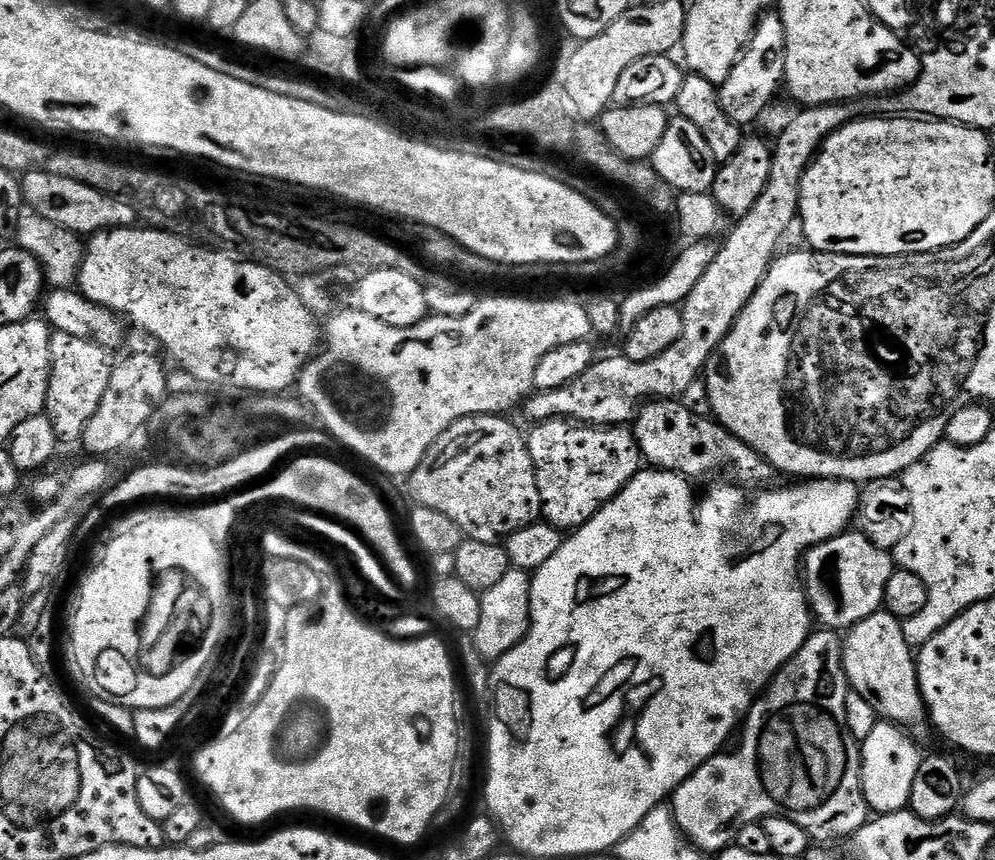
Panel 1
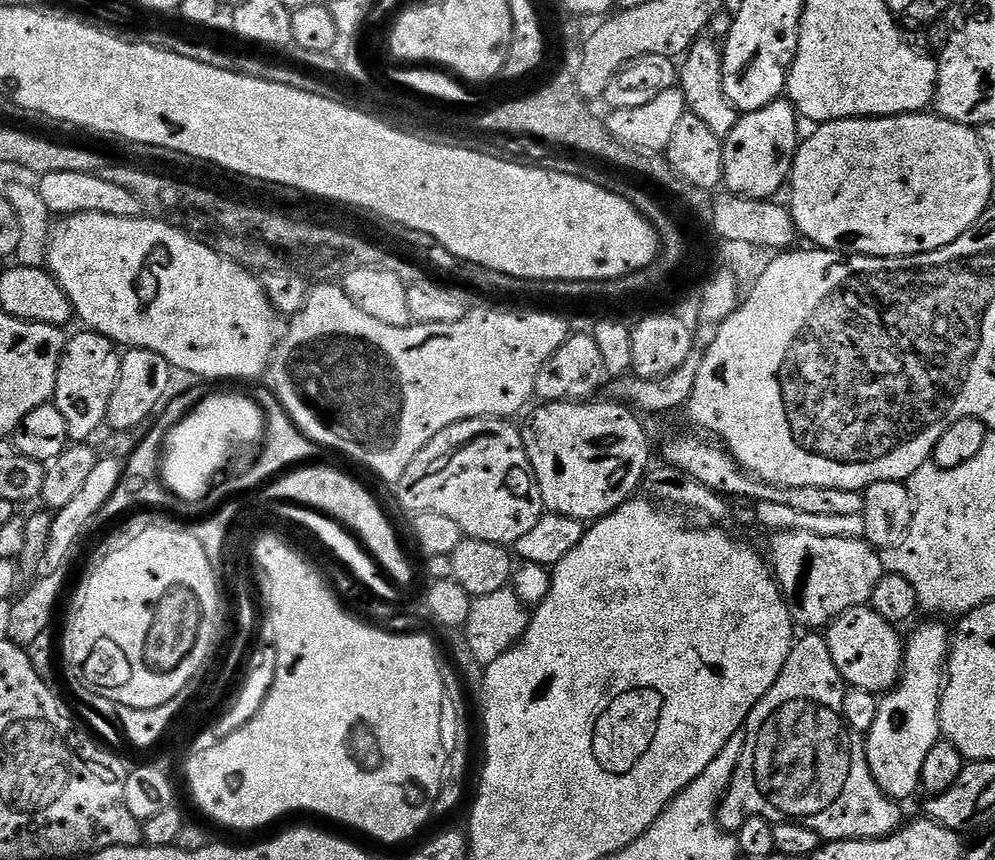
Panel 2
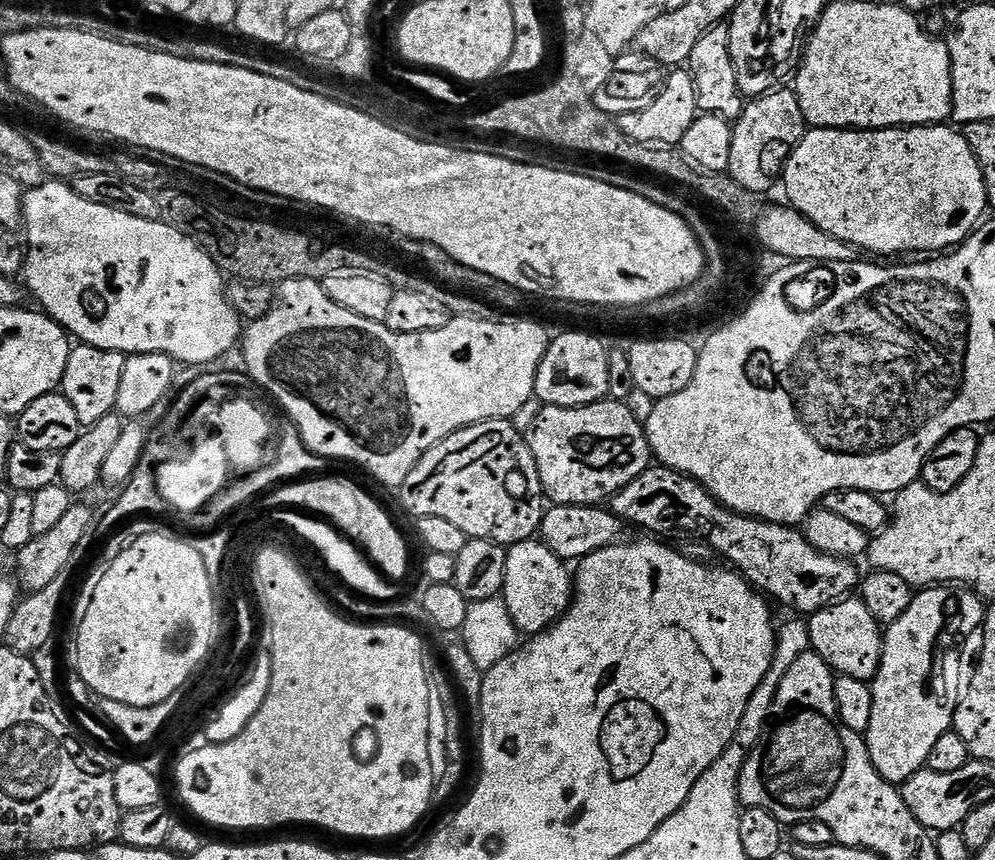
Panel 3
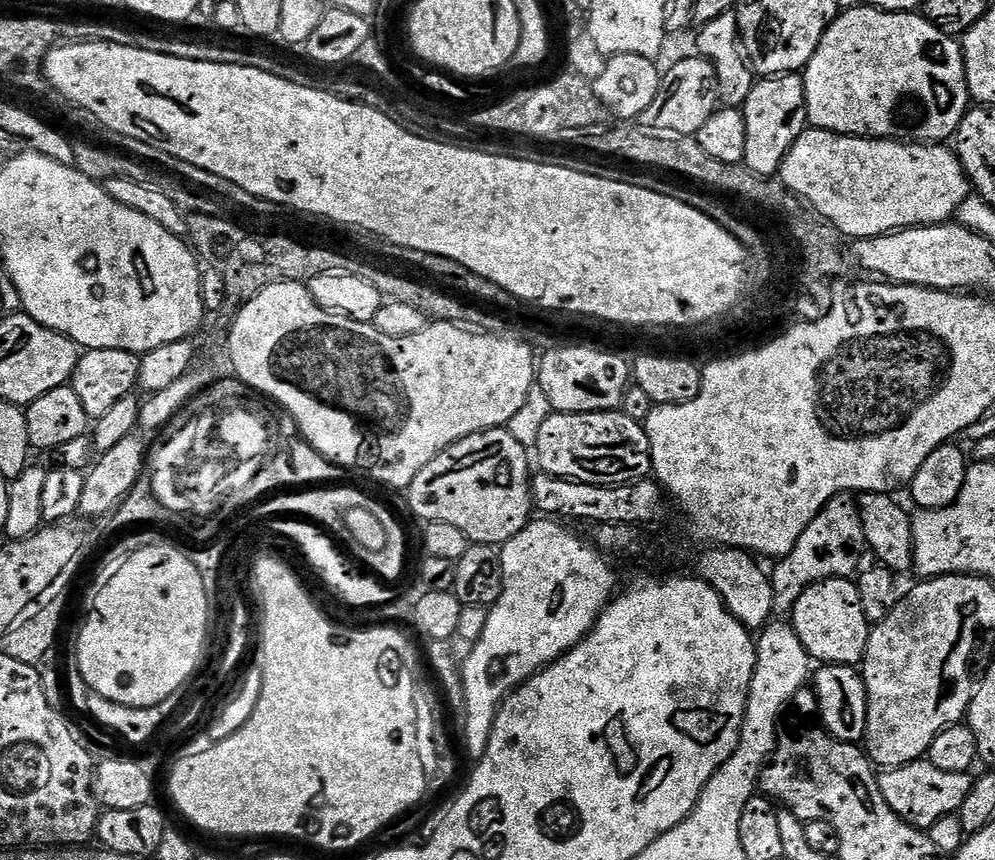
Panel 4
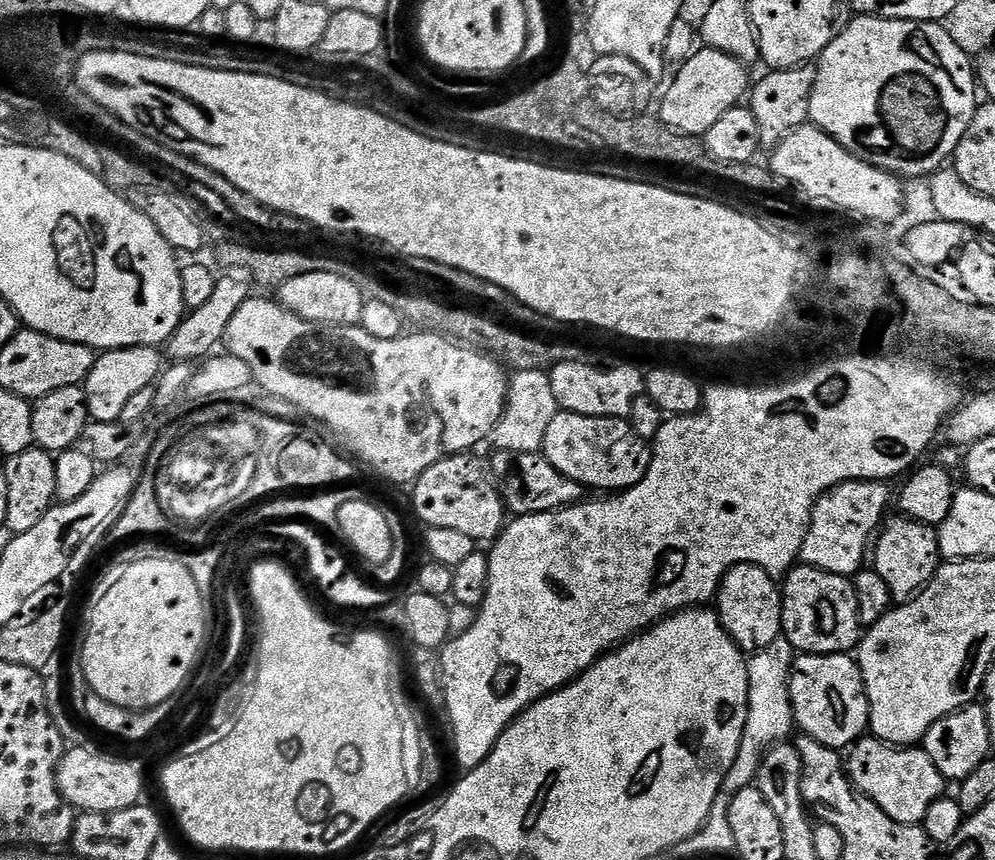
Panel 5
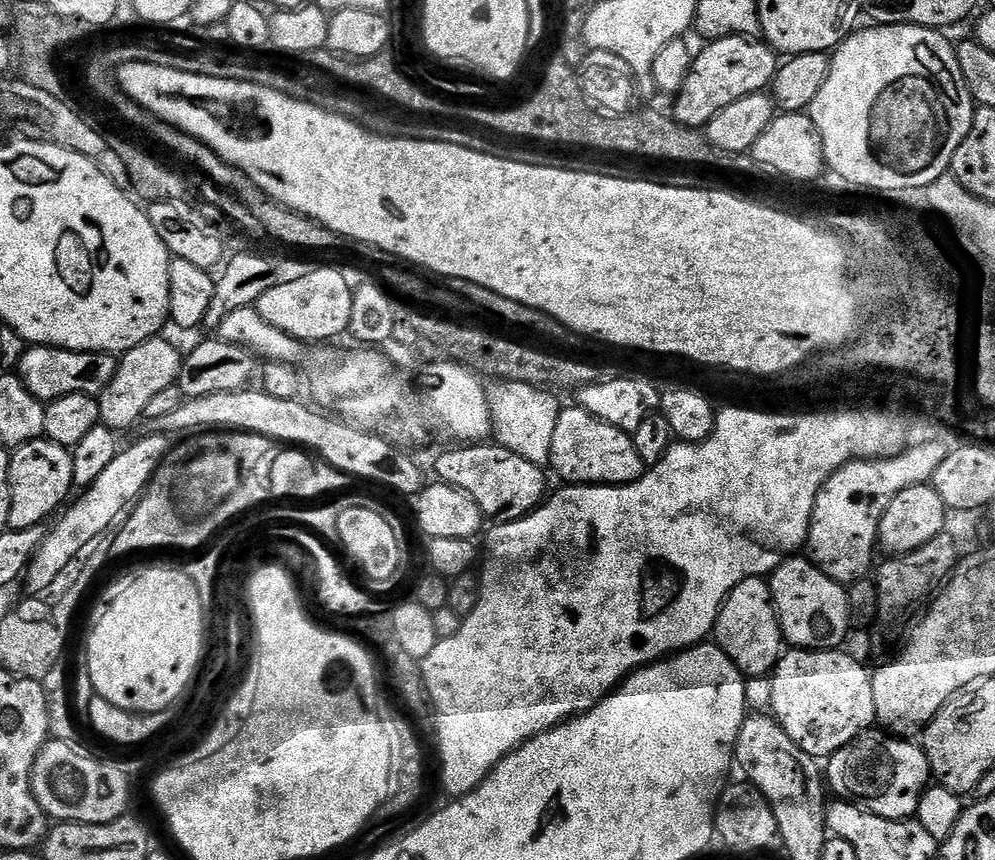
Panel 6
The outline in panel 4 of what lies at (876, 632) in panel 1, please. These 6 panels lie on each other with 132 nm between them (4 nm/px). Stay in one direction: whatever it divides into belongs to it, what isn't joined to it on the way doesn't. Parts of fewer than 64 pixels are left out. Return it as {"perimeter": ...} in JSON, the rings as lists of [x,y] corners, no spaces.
{"perimeter":[[[851,579],[820,580],[802,590],[798,602],[794,602],[792,607],[790,623],[813,661],[821,665],[849,666],[859,665],[863,661],[870,625],[866,610],[862,610],[862,594],[858,594],[858,586]]]}

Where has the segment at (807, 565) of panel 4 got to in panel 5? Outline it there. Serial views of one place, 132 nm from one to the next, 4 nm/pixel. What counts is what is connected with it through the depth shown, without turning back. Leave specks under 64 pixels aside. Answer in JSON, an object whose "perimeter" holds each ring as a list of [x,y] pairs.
{"perimeter":[[[848,480],[822,493],[808,523],[800,560],[830,574],[855,577],[865,567],[864,555],[869,555],[870,545],[889,511],[888,488],[887,483],[878,480]]]}

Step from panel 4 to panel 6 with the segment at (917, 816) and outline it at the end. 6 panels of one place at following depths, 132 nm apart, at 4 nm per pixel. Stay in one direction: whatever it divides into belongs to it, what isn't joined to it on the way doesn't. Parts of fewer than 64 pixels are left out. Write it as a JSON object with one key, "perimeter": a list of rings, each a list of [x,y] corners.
{"perimeter":[[[869,730],[867,732],[860,732],[852,739],[852,741],[846,746],[842,746],[837,752],[833,752],[831,756],[826,760],[826,784],[829,789],[832,788],[836,791],[835,795],[841,800],[847,800],[849,802],[855,801],[855,803],[865,807],[869,812],[872,812],[875,816],[881,816],[887,820],[907,820],[915,817],[918,810],[918,802],[920,801],[920,795],[924,792],[924,789],[929,787],[930,784],[930,769],[928,766],[928,759],[924,753],[923,747],[919,743],[911,744],[908,740],[891,740],[889,733],[884,730]]]}

